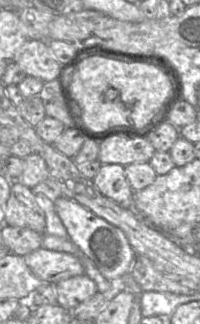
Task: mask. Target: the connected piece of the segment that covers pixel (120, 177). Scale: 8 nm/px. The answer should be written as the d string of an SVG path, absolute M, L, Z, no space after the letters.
M102 164L93 182L104 196L118 204L129 204L133 198L134 191L122 165Z

